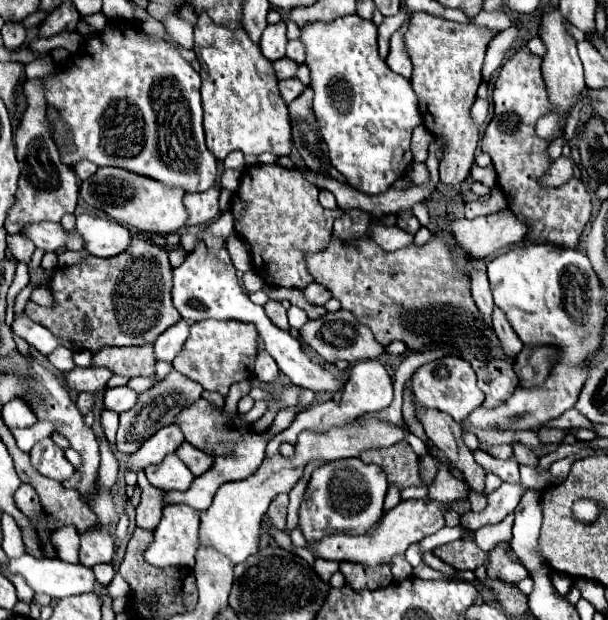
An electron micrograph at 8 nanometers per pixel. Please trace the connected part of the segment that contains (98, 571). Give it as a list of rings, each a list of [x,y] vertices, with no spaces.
[[[96,564],[92,570],[94,570],[96,580],[98,580],[100,584],[104,584],[104,586],[108,586],[108,584],[112,582],[112,578],[114,578],[114,568],[112,568],[112,564]]]

